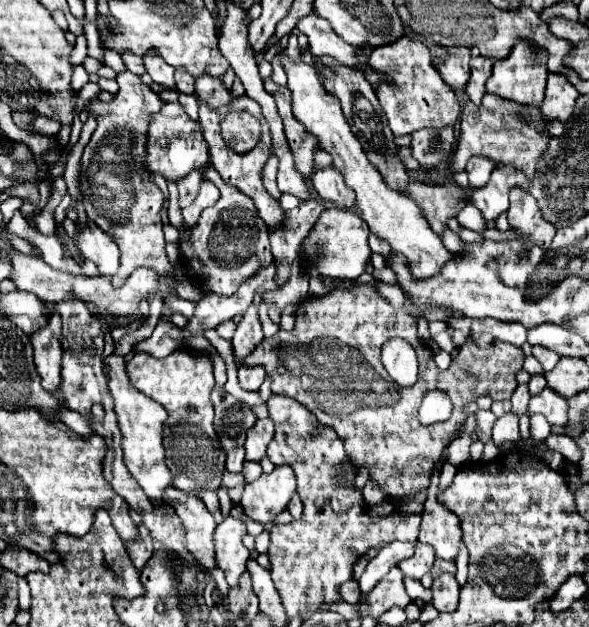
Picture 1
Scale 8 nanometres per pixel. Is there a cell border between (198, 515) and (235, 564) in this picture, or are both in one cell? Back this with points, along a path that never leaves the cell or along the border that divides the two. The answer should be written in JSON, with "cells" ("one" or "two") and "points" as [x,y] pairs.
{"cells":"two","points":[[216,567],[216,555],[213,535],[215,534],[215,529],[218,527],[218,525]]}

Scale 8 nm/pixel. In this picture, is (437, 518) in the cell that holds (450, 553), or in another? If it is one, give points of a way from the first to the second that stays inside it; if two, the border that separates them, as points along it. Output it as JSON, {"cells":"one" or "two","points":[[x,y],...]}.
{"cells":"one","points":[[438,536]]}

